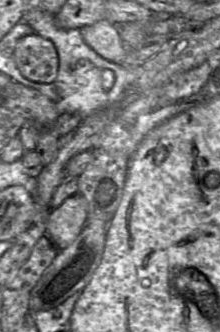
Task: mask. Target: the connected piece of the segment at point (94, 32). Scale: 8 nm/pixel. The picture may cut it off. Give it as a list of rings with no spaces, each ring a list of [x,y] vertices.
[[[104,19],[80,30],[86,44],[99,55],[114,63],[126,63],[126,49],[115,24]]]

